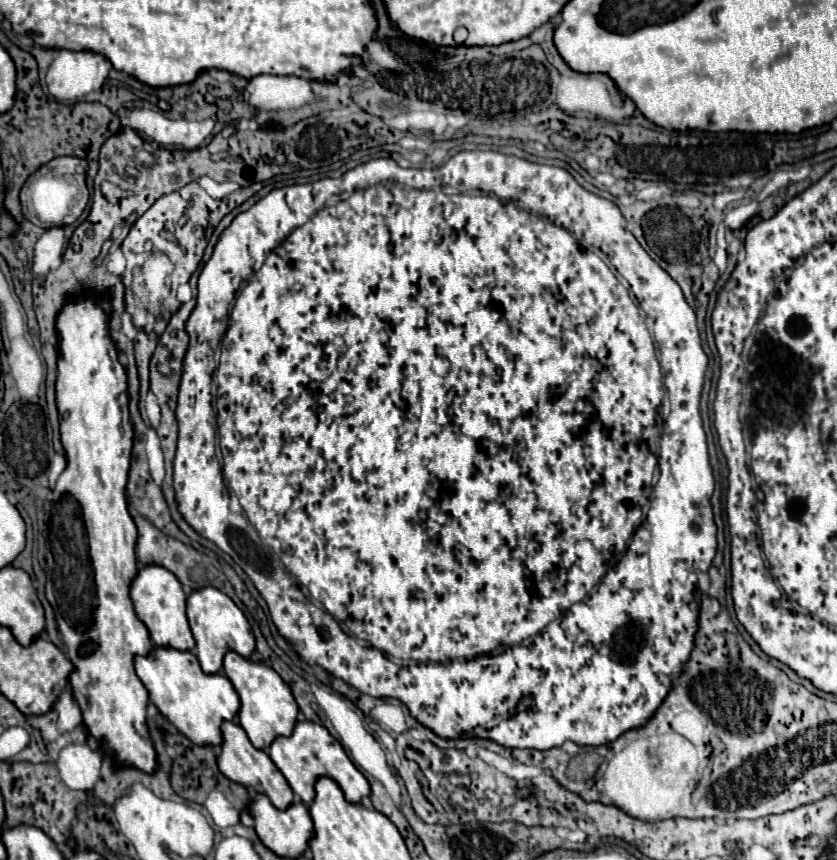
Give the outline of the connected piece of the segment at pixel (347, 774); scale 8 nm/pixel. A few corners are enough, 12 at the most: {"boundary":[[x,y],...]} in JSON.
{"boundary":[[296,723],[268,755],[296,797],[314,801],[320,777],[350,803],[368,779],[322,725]]}

